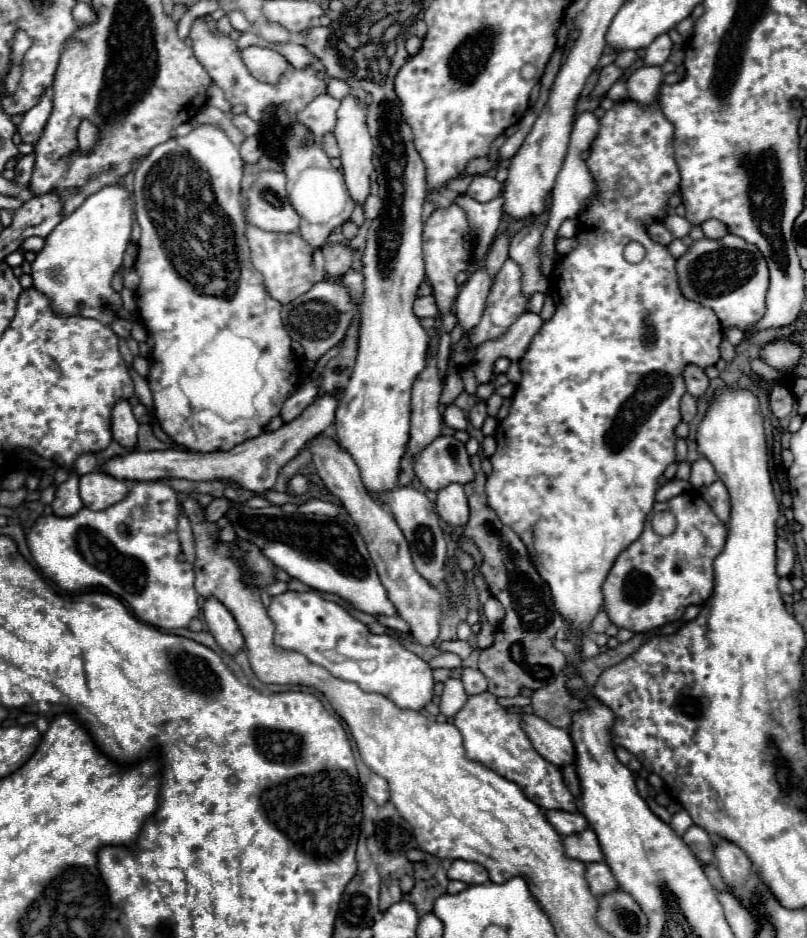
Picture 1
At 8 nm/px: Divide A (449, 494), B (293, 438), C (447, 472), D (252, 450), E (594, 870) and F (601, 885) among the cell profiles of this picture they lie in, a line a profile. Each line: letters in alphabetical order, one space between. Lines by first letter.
A
B D
C
E F

